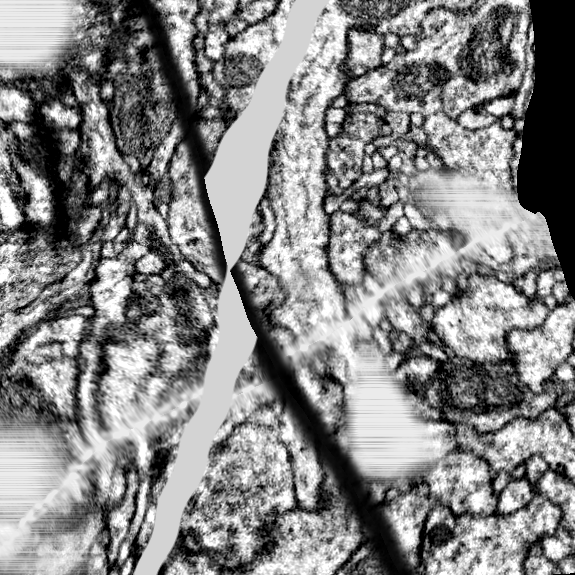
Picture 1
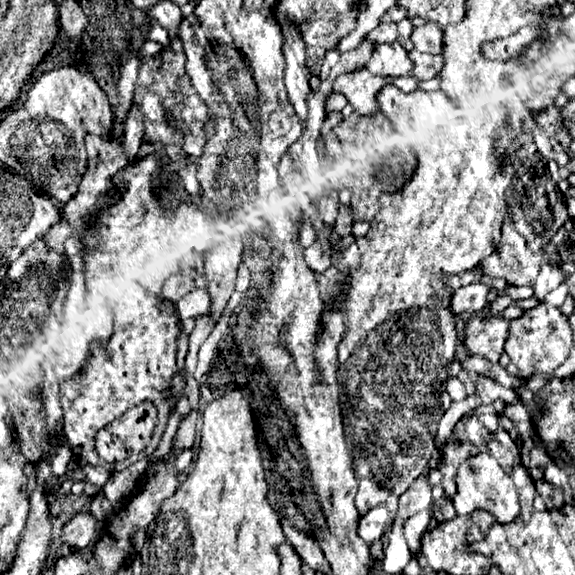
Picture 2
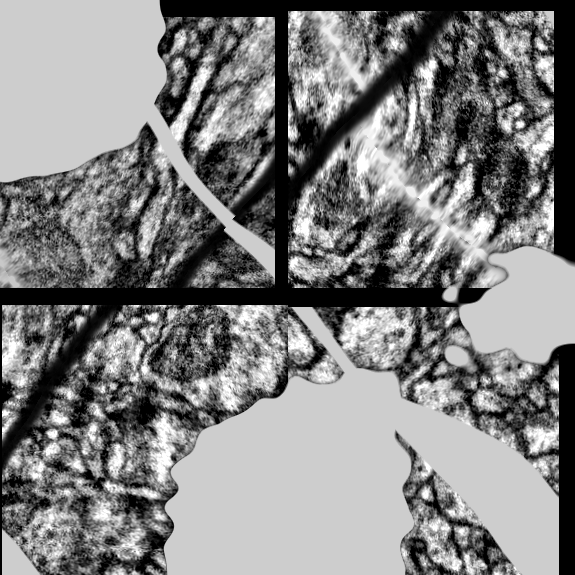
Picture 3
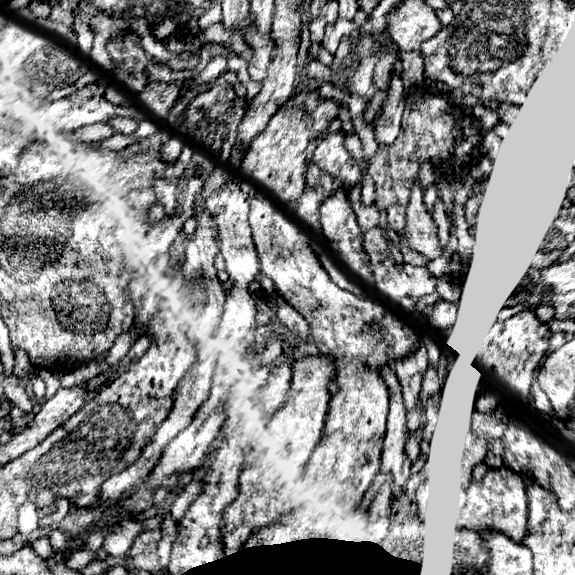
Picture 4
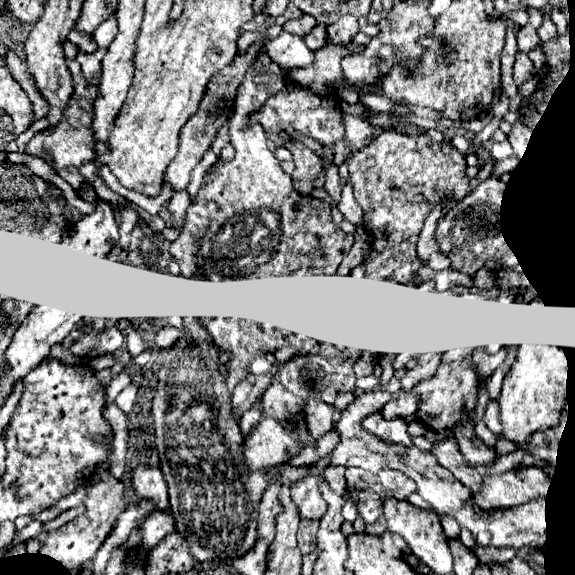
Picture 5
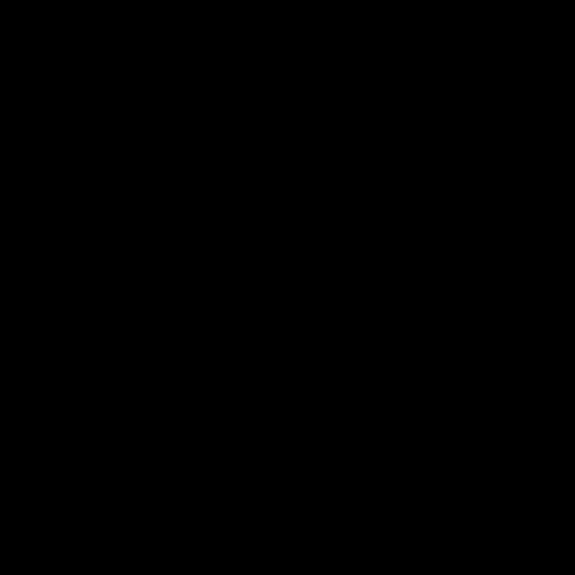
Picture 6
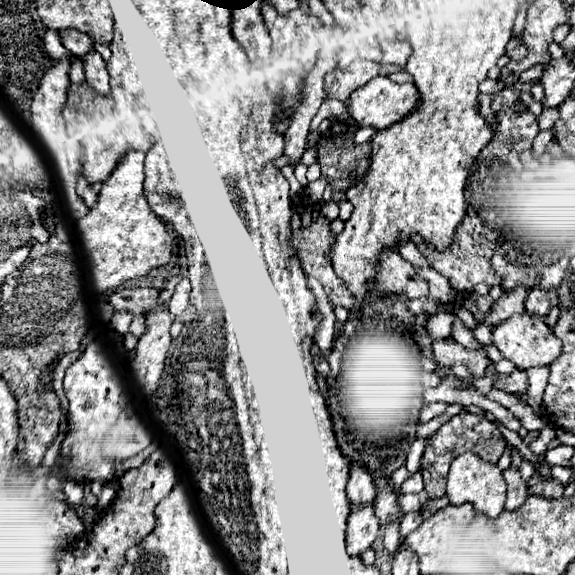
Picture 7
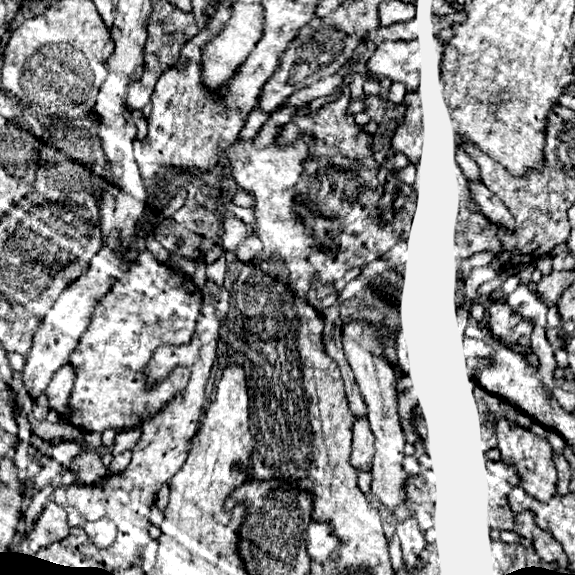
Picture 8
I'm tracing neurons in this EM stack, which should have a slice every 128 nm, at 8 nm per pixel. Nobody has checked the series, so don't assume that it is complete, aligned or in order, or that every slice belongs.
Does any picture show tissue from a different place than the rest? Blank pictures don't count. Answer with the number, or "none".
none

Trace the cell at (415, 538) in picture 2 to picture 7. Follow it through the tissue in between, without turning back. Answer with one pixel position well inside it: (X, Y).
(406, 571)

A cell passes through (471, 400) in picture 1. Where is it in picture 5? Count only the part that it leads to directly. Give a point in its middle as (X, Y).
(523, 485)

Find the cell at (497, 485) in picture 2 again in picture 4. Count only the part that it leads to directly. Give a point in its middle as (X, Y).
(547, 467)

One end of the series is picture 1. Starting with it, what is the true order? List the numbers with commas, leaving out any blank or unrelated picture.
1, 4, 3, 5, 8, 7, 2

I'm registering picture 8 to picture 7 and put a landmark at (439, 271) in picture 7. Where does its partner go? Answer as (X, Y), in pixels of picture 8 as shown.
(523, 226)

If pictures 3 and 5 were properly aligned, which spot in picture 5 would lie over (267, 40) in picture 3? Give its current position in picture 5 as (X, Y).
(158, 60)

